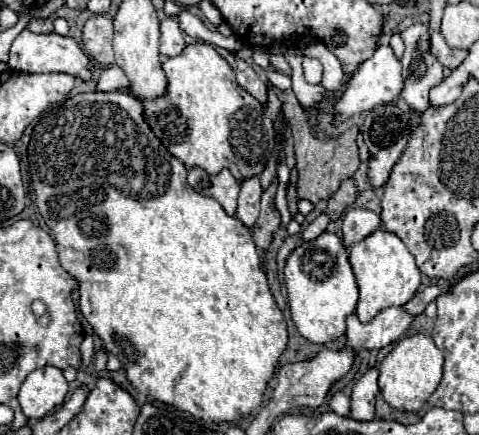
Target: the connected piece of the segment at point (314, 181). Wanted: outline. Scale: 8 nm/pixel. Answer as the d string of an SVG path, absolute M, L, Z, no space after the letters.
M273 87L273 91L279 95L281 103L283 103L283 111L285 111L285 119L287 125L293 131L293 139L295 139L295 159L297 159L297 171L299 171L299 183L297 183L297 195L299 199L307 199L311 203L319 203L319 201L327 201L339 187L339 183L343 179L353 177L353 173L359 167L359 153L357 153L357 127L351 127L347 131L343 131L339 137L335 139L327 139L321 141L317 137L311 135L311 129L307 125L307 121L303 119L303 109L293 93L293 89L287 91L279 91Z

